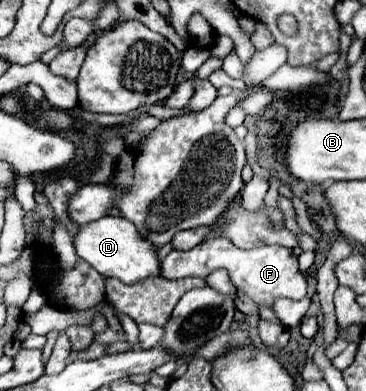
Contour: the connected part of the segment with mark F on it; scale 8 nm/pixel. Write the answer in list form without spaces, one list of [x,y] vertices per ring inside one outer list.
[[[212,237],[188,251],[170,251],[162,259],[162,277],[200,277],[206,279],[212,271],[226,269],[236,291],[244,291],[258,307],[272,307],[276,299],[302,299],[306,297],[306,279],[298,271],[298,259],[290,249],[280,245],[260,245],[254,249],[238,249],[224,237]]]

